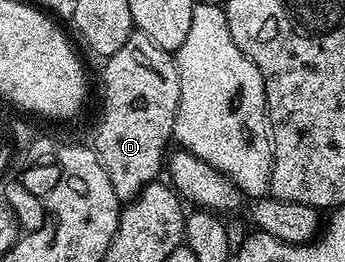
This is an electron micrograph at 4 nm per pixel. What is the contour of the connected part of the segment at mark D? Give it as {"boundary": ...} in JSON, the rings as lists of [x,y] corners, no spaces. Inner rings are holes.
{"boundary":[[[137,31],[118,54],[107,57],[103,64],[104,113],[96,128],[94,147],[114,194],[127,202],[148,184],[157,183],[156,175],[161,175],[165,167],[168,140],[170,144],[176,131],[180,79],[173,53],[154,46],[146,34]]]}

